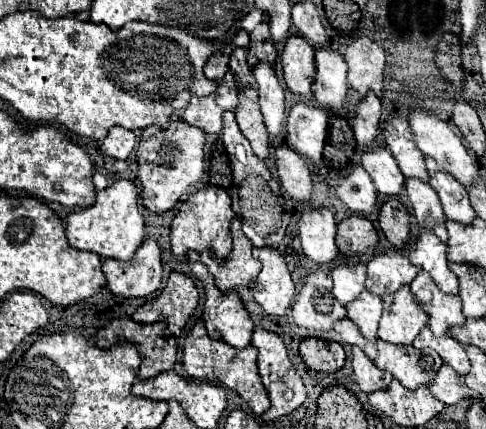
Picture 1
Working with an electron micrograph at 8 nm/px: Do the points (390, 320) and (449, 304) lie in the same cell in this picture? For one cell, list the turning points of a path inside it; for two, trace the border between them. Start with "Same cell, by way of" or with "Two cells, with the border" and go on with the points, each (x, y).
Two cells, with the border (409, 285), (412, 293), (412, 298), (415, 298), (416, 304), (420, 304), (420, 306), (426, 311), (428, 317), (427, 326)

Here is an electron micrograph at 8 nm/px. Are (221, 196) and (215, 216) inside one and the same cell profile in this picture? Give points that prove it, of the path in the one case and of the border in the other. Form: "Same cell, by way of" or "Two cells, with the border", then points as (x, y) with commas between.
Same cell, by way of (219, 206)

